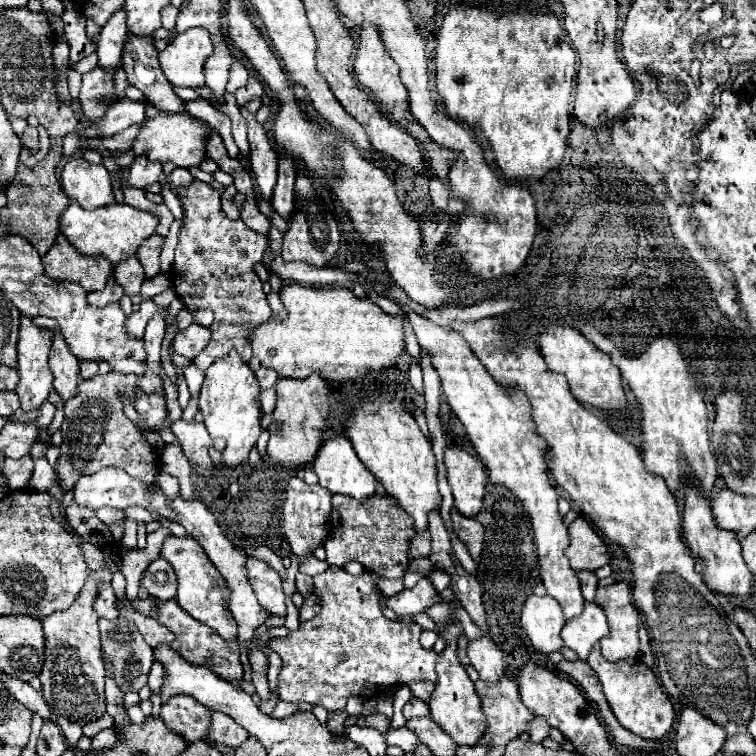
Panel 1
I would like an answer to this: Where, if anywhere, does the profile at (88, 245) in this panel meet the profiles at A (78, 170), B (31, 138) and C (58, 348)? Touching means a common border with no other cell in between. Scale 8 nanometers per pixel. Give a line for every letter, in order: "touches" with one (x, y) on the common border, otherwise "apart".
A: touches (92, 208)
B: apart
C: apart

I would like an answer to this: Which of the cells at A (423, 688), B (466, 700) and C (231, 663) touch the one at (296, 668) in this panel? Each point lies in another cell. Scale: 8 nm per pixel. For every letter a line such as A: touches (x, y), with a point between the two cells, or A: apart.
A: touches (421, 680)
B: touches (435, 669)
C: apart

